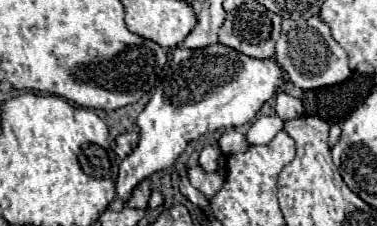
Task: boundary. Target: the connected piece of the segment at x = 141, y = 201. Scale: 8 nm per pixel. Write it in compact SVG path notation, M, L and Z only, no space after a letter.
M143 180L143 182L139 182L139 184L135 186L135 190L131 192L131 196L129 196L129 200L125 202L125 206L145 210L145 208L147 208L147 202L149 202L149 194L151 194L151 184L149 184L149 180Z

